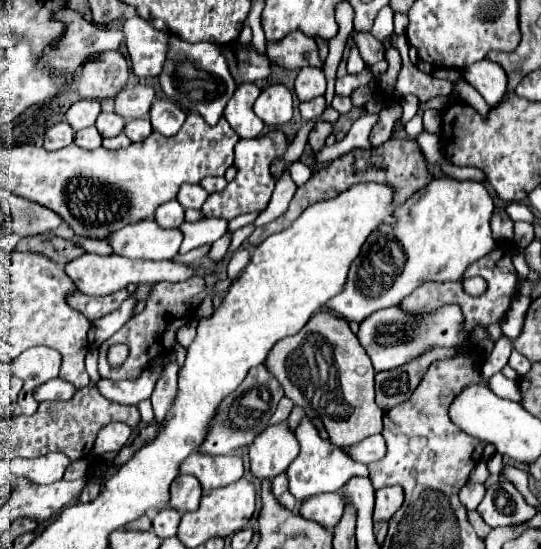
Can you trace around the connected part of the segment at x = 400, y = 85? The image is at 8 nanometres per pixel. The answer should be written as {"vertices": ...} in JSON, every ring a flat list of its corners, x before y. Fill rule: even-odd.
{"vertices":[[393,34,393,44,403,56,403,68,401,68,401,74,397,78,397,86,395,86,397,96,403,98,407,94,415,94,421,102,427,102,429,98,449,96,453,92,453,82,439,80,439,78,433,78,429,74,423,74,419,68,415,68,409,62,409,46,407,46,405,36]]}

